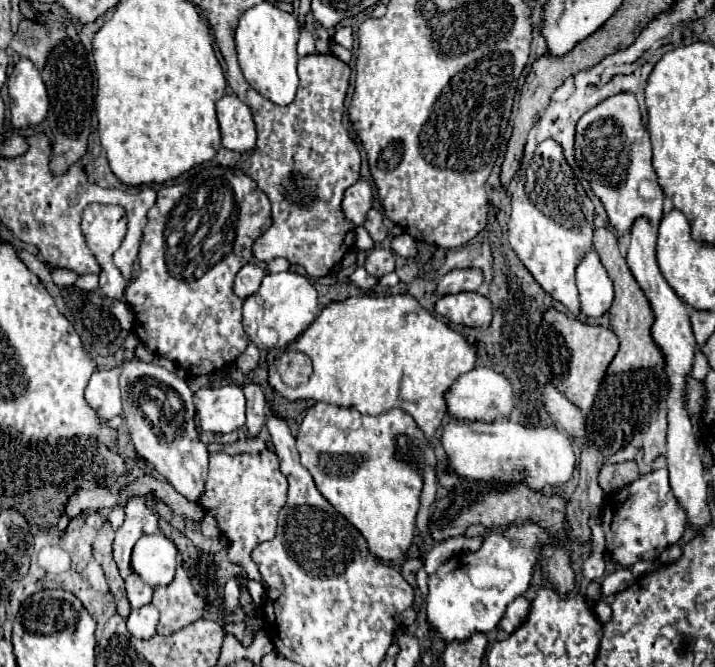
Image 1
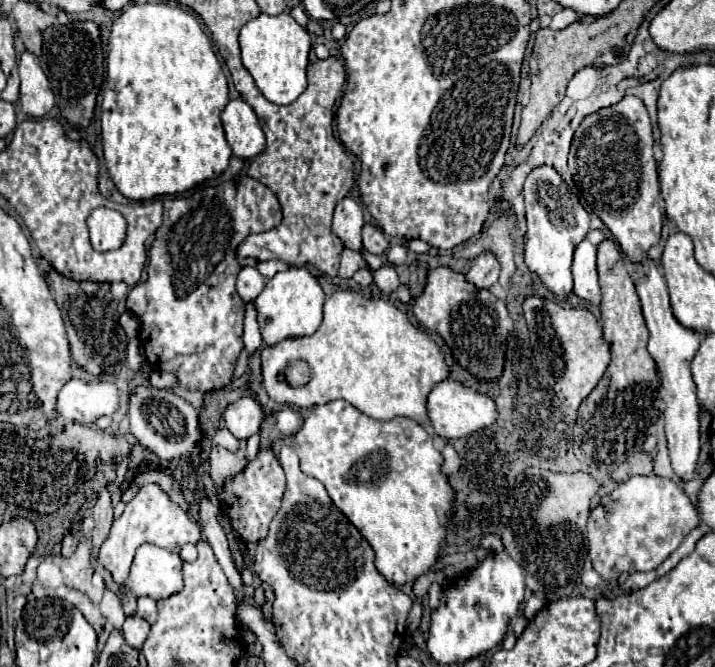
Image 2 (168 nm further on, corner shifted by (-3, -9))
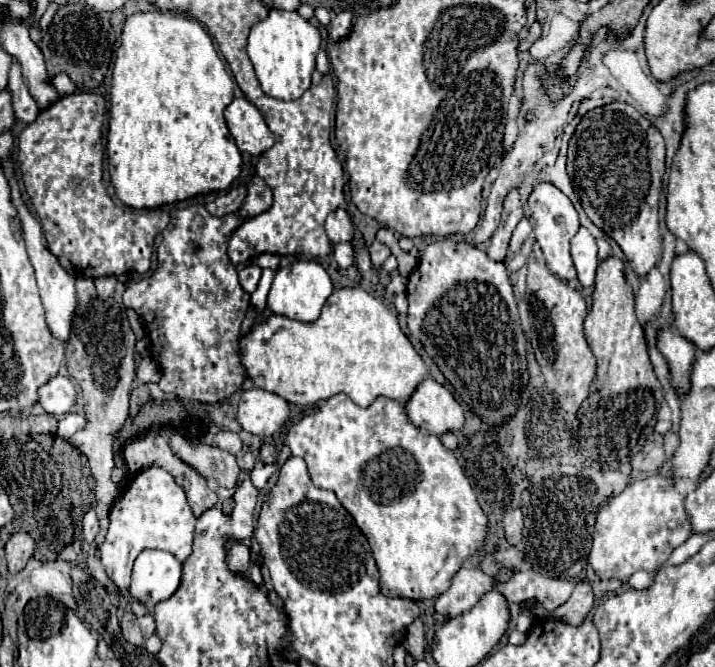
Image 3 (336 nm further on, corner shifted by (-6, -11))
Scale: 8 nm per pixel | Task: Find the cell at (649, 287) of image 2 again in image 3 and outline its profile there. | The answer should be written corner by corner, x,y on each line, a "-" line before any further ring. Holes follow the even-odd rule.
663,329
659,333
657,349
669,361
671,375
675,375
675,387
685,393
689,389
689,367
695,355
695,345
681,337
675,329

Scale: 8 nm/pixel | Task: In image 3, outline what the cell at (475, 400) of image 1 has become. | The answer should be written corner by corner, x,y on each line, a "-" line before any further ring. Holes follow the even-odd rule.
425,377
417,385
405,403
405,413
415,427
433,435
459,431
465,423
463,407
455,401
451,391
431,377

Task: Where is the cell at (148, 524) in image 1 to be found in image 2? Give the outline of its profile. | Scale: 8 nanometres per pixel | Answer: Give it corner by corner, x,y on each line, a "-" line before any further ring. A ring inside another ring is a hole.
144,485
138,495
126,505
124,513
114,519
114,525
110,529
110,537
108,541
104,541
104,545
100,547
100,563
112,573
114,581
124,585
128,579
128,569
130,563
134,559
136,549
142,543
156,543
168,551
180,551
182,545
186,543
198,543
202,537
198,523
194,523
186,511
182,511
176,503
172,503
168,499
168,495
158,487
158,485

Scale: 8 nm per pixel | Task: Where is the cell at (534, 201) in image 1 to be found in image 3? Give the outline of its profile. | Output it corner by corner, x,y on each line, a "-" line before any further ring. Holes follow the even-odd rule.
541,183
533,189
531,197
529,197
529,209
531,209
531,217
533,217
533,231
535,231
535,239
545,255
547,267
565,283
573,283
577,279
575,275
575,267
571,261
571,253
569,253
569,241
575,235
575,231
581,227
579,225
579,215
573,207
573,203
569,201
567,195
563,195
555,185
551,183

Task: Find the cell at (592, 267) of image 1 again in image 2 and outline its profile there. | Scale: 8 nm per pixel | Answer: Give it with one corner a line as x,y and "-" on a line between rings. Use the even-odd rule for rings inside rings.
582,241
576,247
572,275
574,275
574,293
578,295
578,299
598,307
602,303
602,293
596,271
596,245
592,245
590,241

